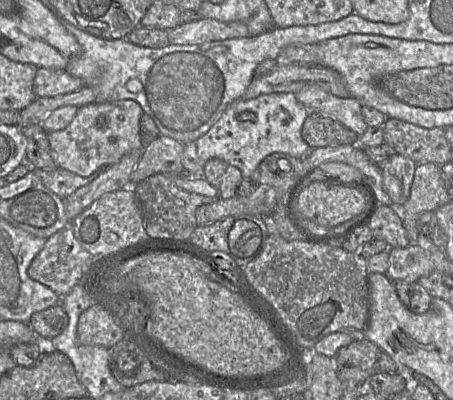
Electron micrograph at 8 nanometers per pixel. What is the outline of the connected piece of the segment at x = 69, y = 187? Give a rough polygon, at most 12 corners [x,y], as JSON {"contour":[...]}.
{"contour":[[31,167],[46,188],[65,199],[108,168],[88,177],[61,168]]}

